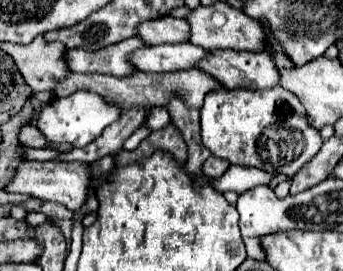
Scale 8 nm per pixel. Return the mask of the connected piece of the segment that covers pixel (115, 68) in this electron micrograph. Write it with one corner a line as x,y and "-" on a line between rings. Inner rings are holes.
133,36
113,46
101,48
97,52
73,48
65,52
65,64
71,72
97,72
97,74
113,74
121,78
125,74
133,74
133,66
129,66
127,62
129,52
143,46
145,44
137,36

